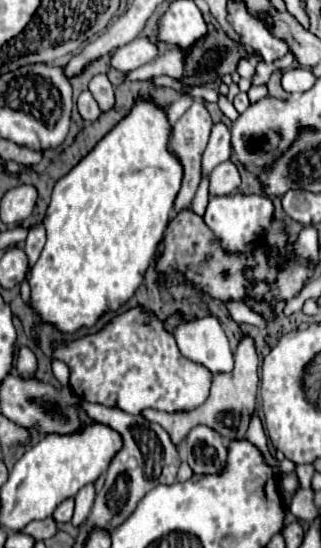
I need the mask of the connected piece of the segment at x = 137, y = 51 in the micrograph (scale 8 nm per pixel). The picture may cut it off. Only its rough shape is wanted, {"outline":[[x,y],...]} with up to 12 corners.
{"outline":[[147,37],[123,45],[111,55],[111,67],[127,73],[159,55]]}

